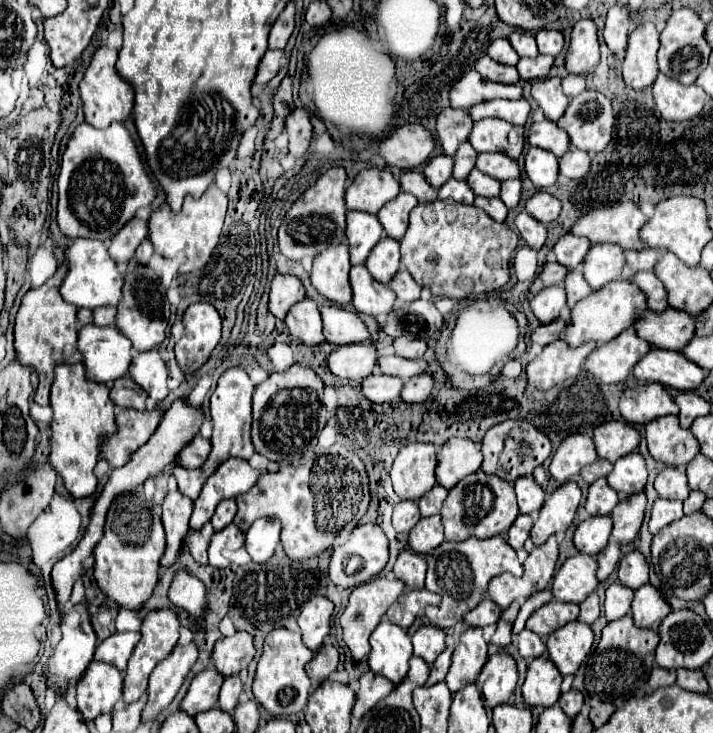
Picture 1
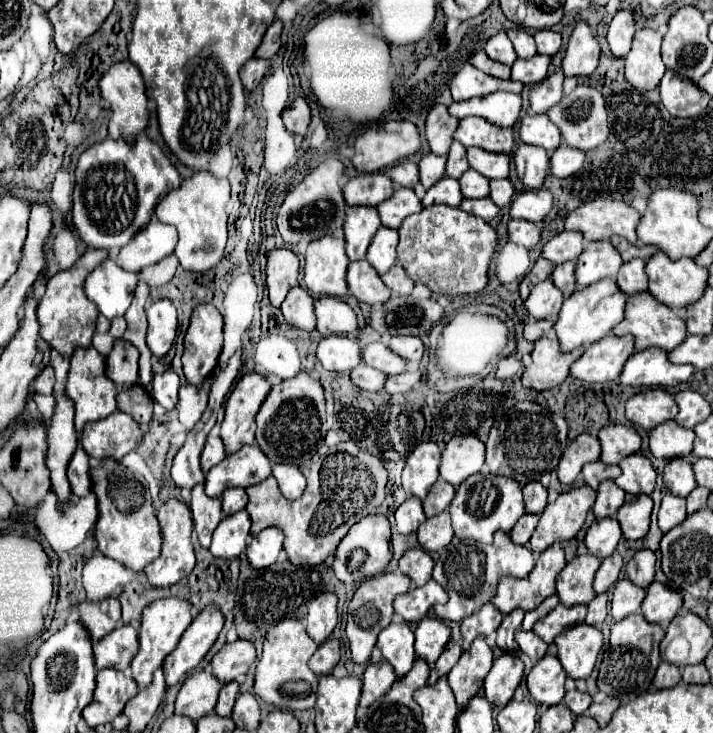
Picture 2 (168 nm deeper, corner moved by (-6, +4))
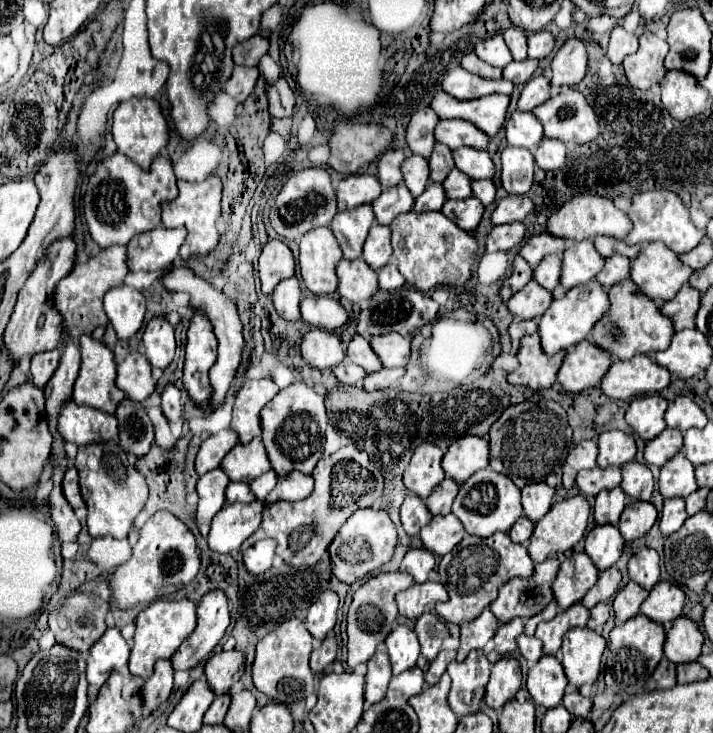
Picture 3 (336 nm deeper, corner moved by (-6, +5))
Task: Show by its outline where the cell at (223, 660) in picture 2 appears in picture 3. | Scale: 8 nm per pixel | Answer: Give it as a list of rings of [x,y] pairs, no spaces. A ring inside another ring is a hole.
[[[240,650],[216,652],[206,662],[206,678],[214,694],[228,694],[230,686],[238,682],[246,668],[246,654]]]

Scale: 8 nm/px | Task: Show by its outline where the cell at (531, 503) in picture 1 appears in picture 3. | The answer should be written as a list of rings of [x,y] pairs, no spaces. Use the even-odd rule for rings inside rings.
[[[536,482],[536,484],[524,486],[522,488],[524,516],[530,518],[532,522],[538,522],[550,510],[552,496],[554,496],[554,488],[550,488],[546,482]]]

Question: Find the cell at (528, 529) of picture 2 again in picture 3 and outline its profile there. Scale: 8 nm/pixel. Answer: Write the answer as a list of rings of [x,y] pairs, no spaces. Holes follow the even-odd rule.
[[[520,516],[520,518],[514,522],[514,526],[510,528],[510,538],[512,538],[514,542],[518,542],[518,544],[526,544],[526,542],[530,540],[532,532],[534,532],[534,522],[528,520],[526,516]]]

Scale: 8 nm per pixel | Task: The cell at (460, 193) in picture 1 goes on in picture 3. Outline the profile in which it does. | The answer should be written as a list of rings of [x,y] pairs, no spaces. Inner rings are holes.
[[[430,182],[430,186],[416,198],[414,210],[426,212],[426,210],[440,210],[446,202],[446,192],[440,182]]]

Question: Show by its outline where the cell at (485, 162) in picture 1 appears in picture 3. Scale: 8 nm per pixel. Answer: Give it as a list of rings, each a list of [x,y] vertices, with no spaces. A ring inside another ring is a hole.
[[[458,148],[454,154],[456,168],[468,174],[470,178],[492,178],[496,168],[486,150],[476,150],[476,148]]]

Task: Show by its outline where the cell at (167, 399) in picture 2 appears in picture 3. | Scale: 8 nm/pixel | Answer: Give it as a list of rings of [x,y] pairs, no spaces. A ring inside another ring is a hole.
[[[168,384],[162,392],[162,412],[170,420],[178,420],[182,416],[182,404],[180,404],[180,390],[174,384]]]

